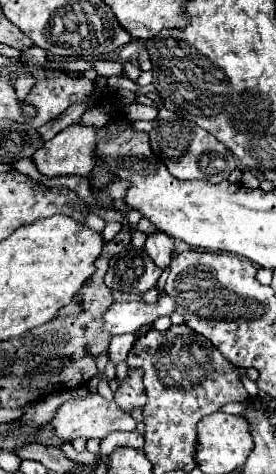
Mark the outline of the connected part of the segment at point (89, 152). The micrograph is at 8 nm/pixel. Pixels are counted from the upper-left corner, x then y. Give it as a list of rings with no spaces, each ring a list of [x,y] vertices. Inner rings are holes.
[[[71,124],[55,138],[47,140],[33,160],[41,174],[53,176],[89,176],[97,160],[97,126]]]

